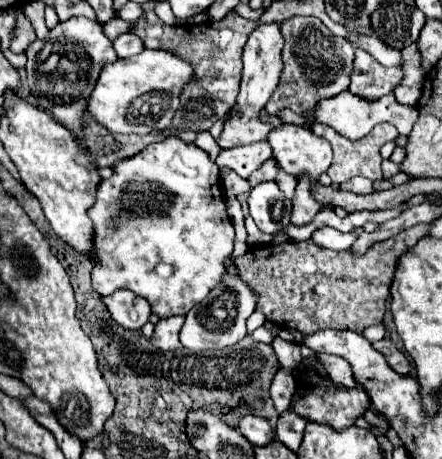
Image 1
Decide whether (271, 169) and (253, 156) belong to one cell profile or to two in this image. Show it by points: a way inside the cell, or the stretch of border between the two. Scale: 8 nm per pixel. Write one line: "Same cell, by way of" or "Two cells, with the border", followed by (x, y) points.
Two cells, with the border (247, 179), (255, 170), (258, 170), (267, 160), (272, 159)

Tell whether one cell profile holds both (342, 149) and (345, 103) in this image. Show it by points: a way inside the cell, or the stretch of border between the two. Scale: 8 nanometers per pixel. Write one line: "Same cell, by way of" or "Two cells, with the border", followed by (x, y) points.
Two cells, with the border (331, 132), (336, 131), (337, 134), (355, 141), (367, 136), (375, 126), (389, 123), (397, 128), (399, 135)

